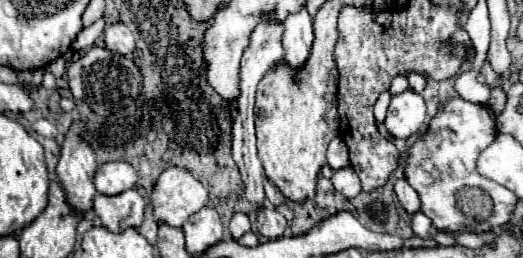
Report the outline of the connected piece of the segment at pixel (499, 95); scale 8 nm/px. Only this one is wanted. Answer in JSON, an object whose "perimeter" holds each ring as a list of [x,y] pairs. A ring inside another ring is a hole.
{"perimeter":[[[493,87],[491,97],[489,97],[489,101],[487,101],[487,107],[489,107],[495,115],[499,115],[499,113],[505,109],[505,103],[507,103],[507,93],[505,93],[501,87]]]}

